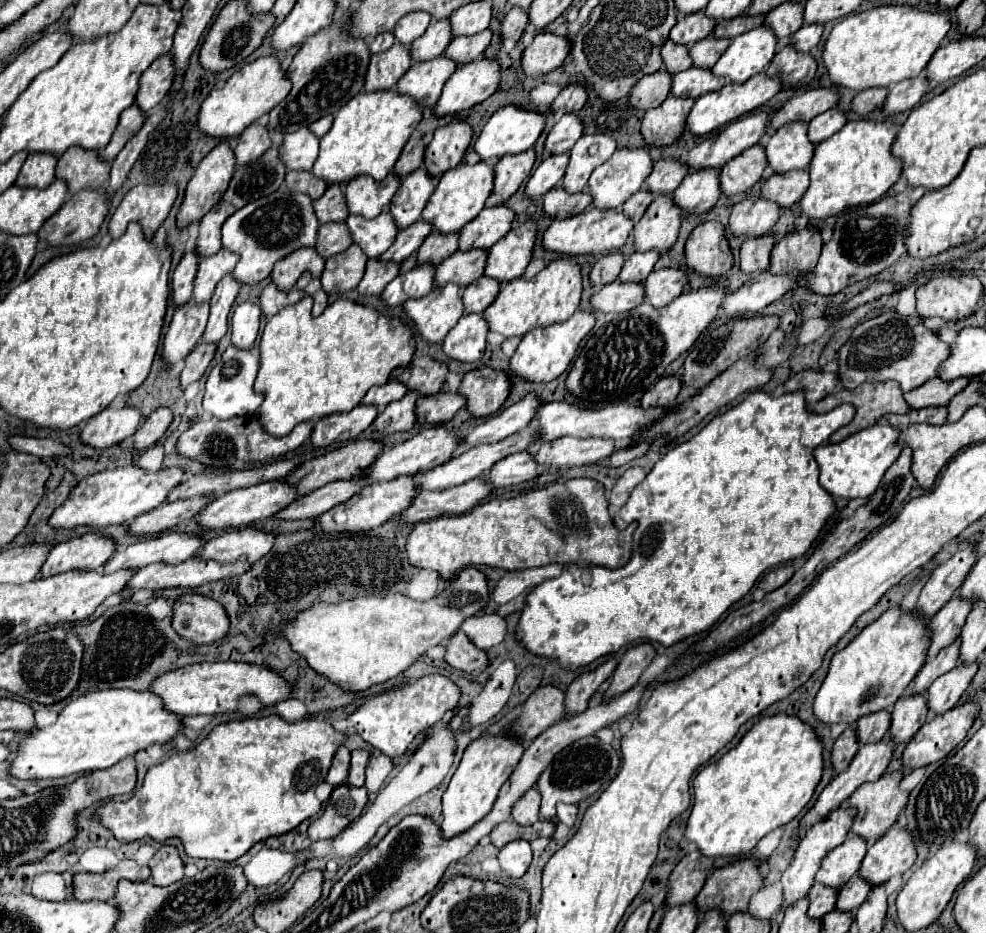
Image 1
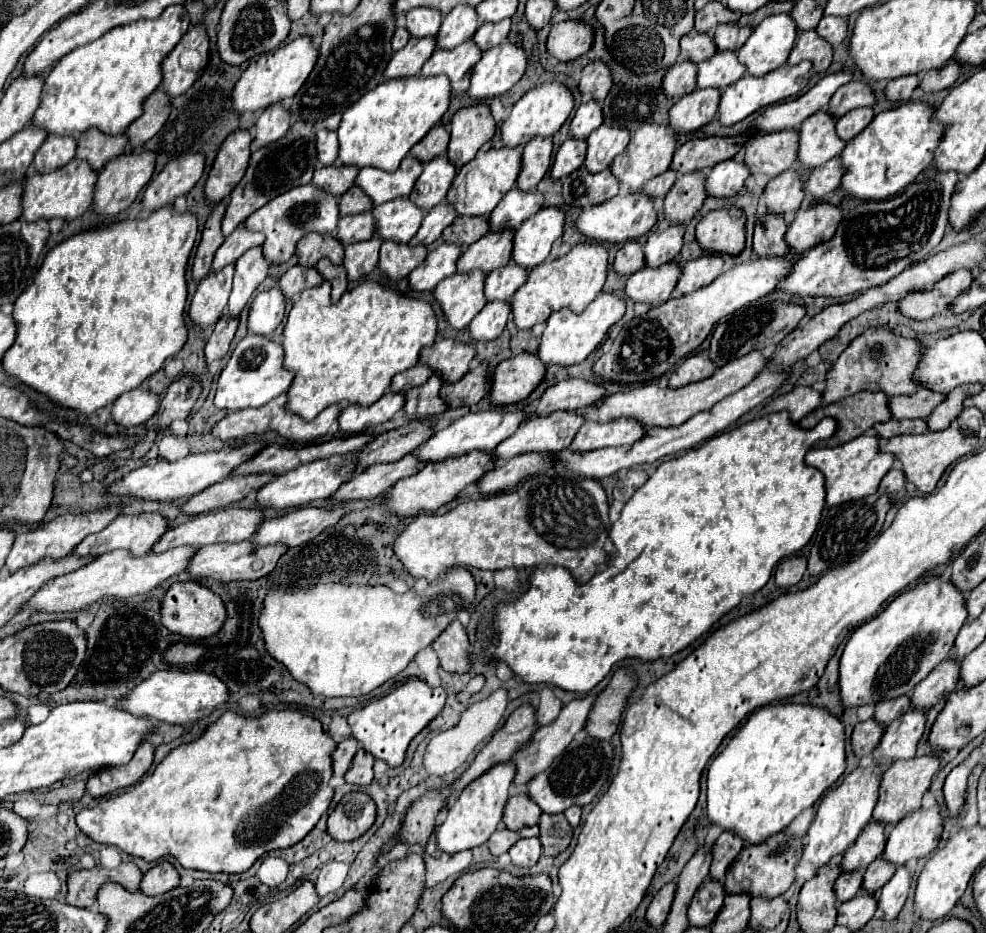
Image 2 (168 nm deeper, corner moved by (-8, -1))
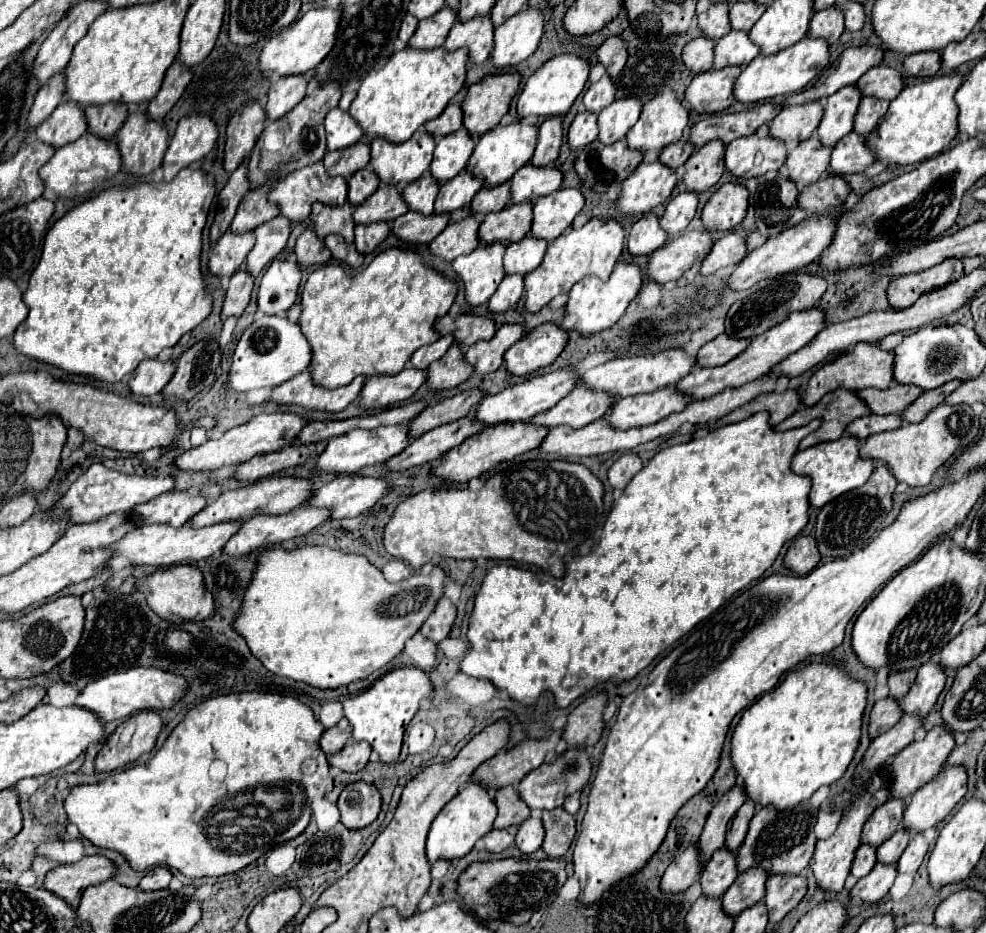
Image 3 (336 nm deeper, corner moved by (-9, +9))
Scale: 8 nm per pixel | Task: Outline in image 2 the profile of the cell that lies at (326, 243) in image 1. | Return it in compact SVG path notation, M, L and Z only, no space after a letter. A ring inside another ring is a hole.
M370 211L360 213L360 215L352 215L352 217L340 217L340 221L338 221L336 237L342 245L366 241L372 235L374 235L374 221L372 221Z

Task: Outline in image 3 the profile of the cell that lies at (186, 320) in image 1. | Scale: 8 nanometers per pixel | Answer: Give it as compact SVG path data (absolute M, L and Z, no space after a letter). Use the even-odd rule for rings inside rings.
M227 231L213 247L213 253L209 259L209 271L219 279L231 277L243 265L253 245L255 245L255 233L235 235Z

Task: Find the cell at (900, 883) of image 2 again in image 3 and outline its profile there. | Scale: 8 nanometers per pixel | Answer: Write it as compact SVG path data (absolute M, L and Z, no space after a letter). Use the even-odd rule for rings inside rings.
M915 833L911 837L907 849L903 851L901 859L897 861L897 867L899 867L897 871L899 873L911 873L911 875L915 875L915 871L919 869L919 865L923 863L923 859L927 855L927 851L929 851L929 843L927 843L925 835L923 833L919 833L919 835Z

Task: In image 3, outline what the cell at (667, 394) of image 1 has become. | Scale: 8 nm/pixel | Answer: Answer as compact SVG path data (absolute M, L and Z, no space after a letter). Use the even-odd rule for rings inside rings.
M725 333L719 335L717 339L709 341L707 345L703 345L697 353L697 361L703 367L719 367L725 365L727 361L735 359L739 353L743 353L743 349L749 345L751 341L743 341L741 337L727 337Z

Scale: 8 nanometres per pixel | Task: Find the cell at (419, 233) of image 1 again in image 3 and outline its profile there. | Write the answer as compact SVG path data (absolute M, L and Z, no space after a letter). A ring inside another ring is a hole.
M467 169L455 175L453 179L441 183L437 201L435 201L435 213L451 213L459 207L465 207L471 203L471 197L483 187L483 181L479 177L471 175Z

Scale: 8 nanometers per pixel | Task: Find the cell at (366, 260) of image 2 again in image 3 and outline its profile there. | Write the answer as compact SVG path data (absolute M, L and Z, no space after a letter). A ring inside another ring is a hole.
M369 223L369 225L357 225L355 227L355 245L361 255L371 253L385 237L389 235L389 223Z

